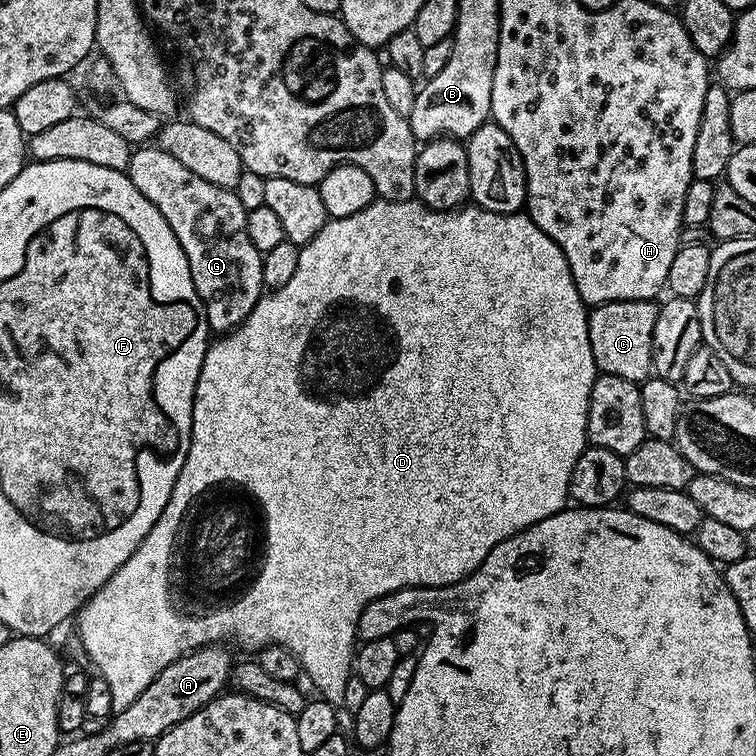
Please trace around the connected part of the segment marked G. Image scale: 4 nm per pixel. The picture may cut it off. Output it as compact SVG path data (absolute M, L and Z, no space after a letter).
M155 146L137 147L126 175L144 197L154 202L170 230L174 230L186 254L190 278L194 278L194 290L198 290L209 329L227 334L237 328L265 291L262 253L246 234L248 213L239 195L233 189L212 185L198 174L190 174L182 162L174 162L170 154Z

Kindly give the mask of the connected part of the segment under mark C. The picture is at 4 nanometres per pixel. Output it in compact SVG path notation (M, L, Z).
M611 300L608 304L595 305L588 314L588 337L597 369L606 376L617 376L637 382L649 379L653 375L654 322L658 322L656 300Z

